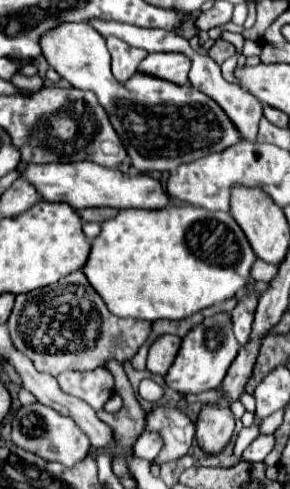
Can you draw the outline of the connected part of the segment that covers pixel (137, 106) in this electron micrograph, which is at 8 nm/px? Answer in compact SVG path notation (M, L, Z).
M89 23L59 25L59 29L51 29L51 33L43 35L41 45L49 65L63 79L75 89L93 91L97 95L99 105L107 111L133 167L141 173L173 173L183 163L191 163L243 141L239 129L217 101L193 85L175 85L139 71L125 83L117 81L111 73L111 55L105 47L105 39Z

